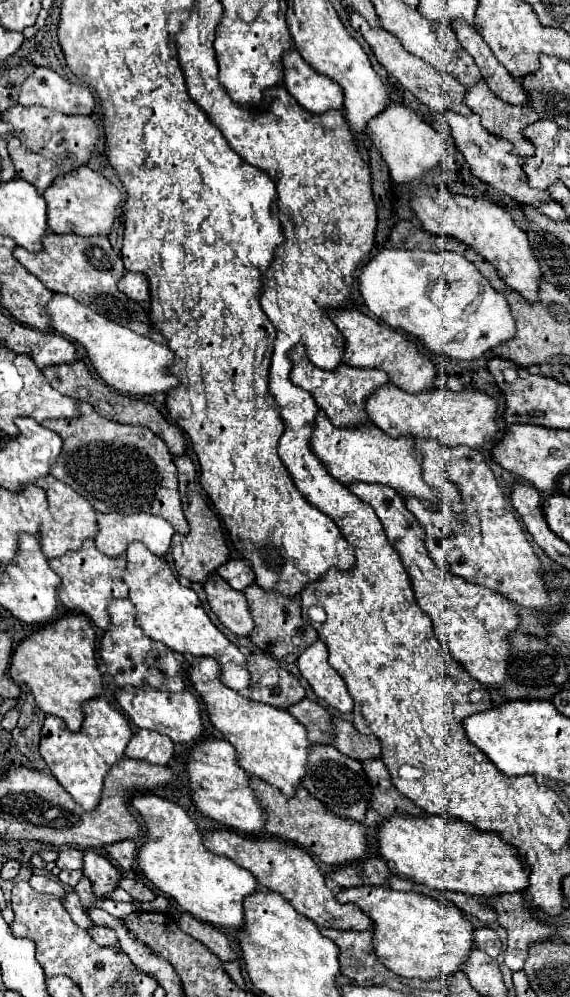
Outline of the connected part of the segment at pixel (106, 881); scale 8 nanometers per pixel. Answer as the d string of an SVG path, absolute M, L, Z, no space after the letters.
M94 851L84 853L82 873L84 873L84 877L88 877L92 881L94 893L100 899L104 899L116 887L116 881L120 879L116 867L104 855L94 853Z

